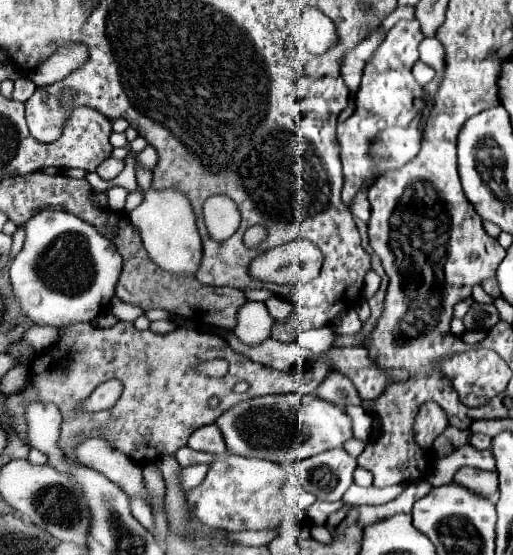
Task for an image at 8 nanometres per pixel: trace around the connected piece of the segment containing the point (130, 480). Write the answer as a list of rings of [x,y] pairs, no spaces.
[[[89,438],[75,448],[75,456],[81,464],[105,474],[109,480],[119,484],[129,496],[141,496],[149,502],[141,468],[121,450],[113,448],[107,440]]]

